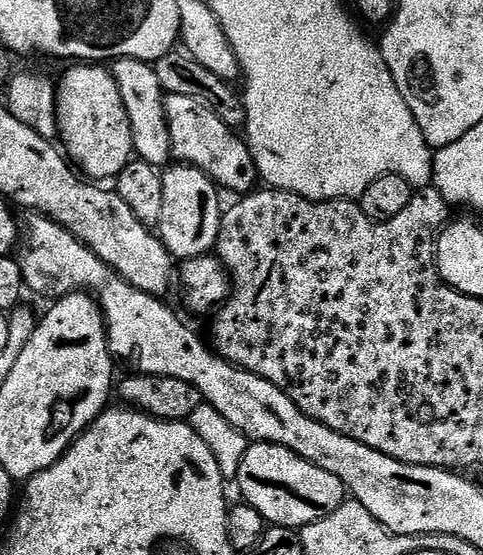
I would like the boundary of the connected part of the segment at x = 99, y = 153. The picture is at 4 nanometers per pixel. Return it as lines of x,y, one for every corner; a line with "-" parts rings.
99,64
72,66
75,67
57,82
58,137
63,138
62,149
88,179
118,179
119,173
132,161
133,149
129,116
118,91
117,80
110,69

